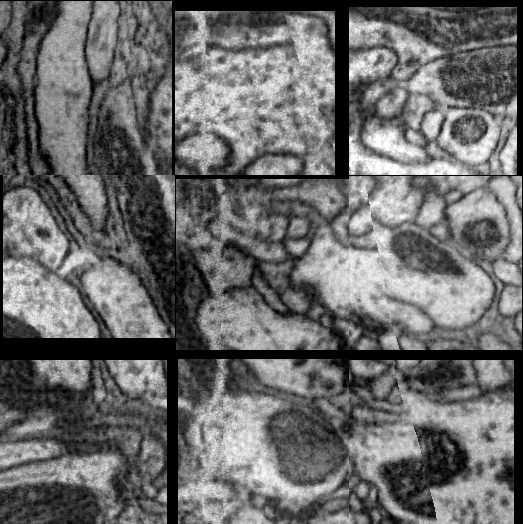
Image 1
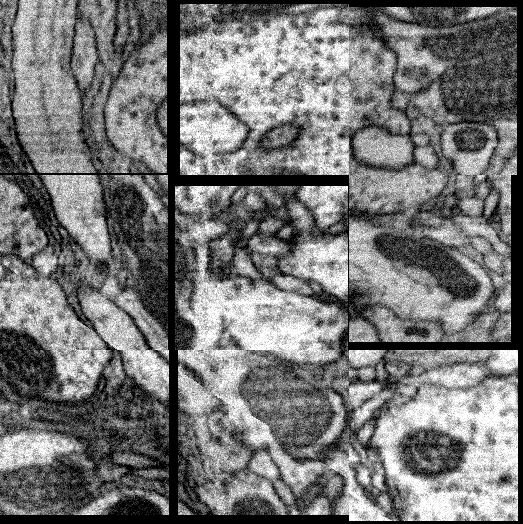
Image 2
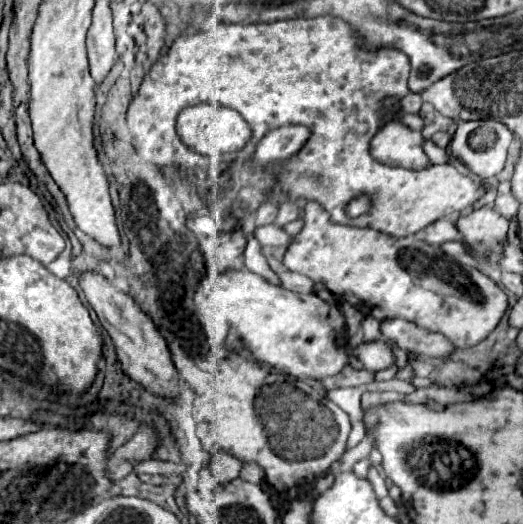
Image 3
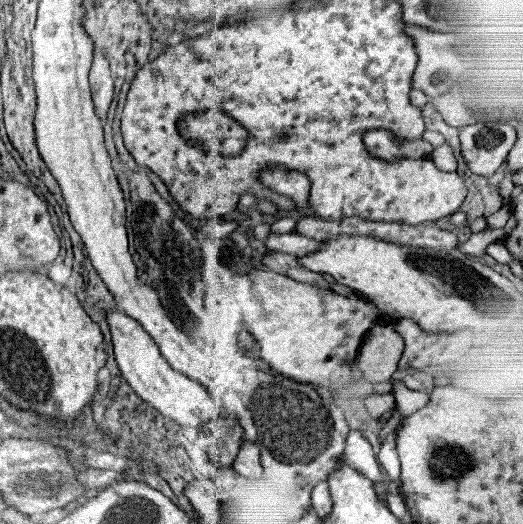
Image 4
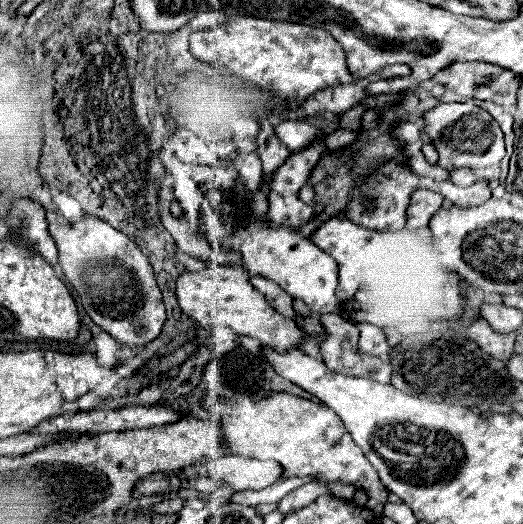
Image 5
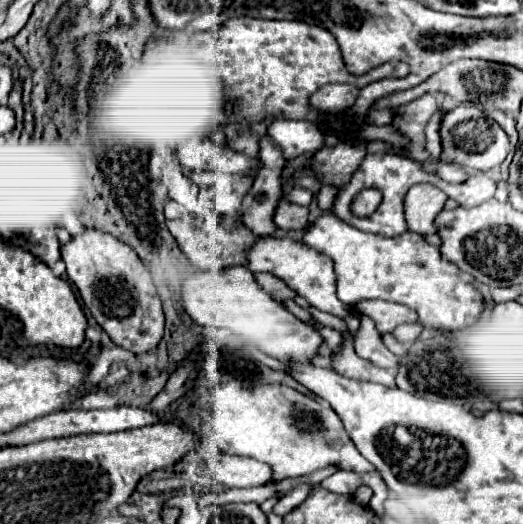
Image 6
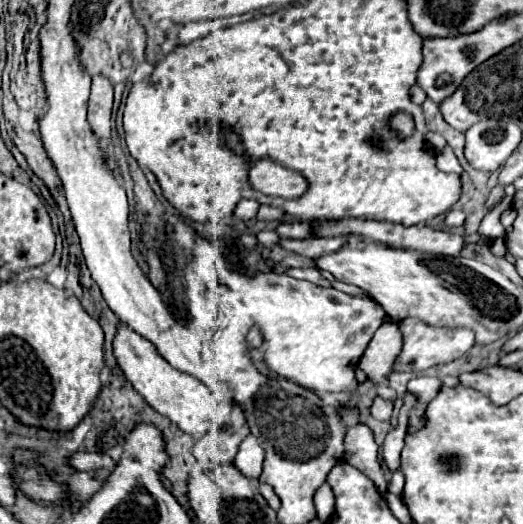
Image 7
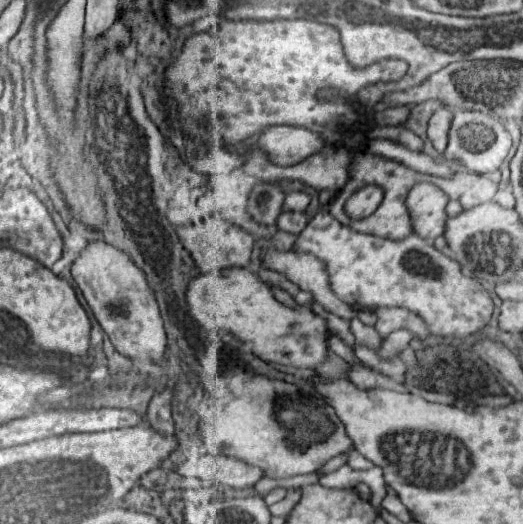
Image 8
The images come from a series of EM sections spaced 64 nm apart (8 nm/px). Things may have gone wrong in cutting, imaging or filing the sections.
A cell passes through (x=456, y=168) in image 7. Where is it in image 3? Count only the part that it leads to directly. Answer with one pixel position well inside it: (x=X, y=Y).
(x=438, y=156)

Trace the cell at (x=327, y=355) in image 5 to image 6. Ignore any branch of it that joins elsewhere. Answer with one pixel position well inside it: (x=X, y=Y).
(x=345, y=362)

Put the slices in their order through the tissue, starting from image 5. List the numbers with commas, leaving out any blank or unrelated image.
5, 6, 8, 1, 3, 2, 4, 7

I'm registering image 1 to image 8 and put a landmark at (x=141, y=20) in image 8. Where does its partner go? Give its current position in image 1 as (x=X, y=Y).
(x=142, y=36)

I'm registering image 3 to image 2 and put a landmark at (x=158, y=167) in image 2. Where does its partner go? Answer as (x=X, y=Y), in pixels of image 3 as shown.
(x=175, y=175)

